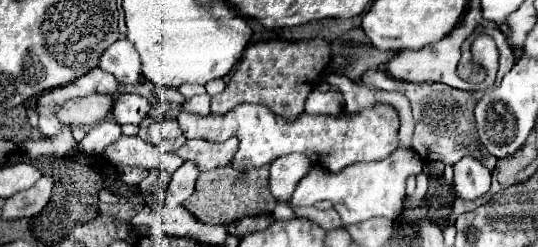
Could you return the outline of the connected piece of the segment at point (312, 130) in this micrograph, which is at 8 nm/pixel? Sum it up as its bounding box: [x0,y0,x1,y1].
[178,104,400,172]

